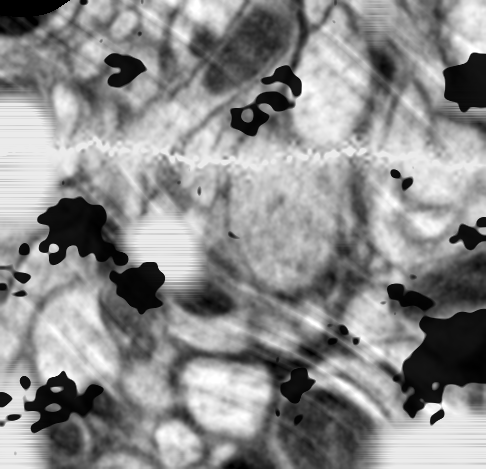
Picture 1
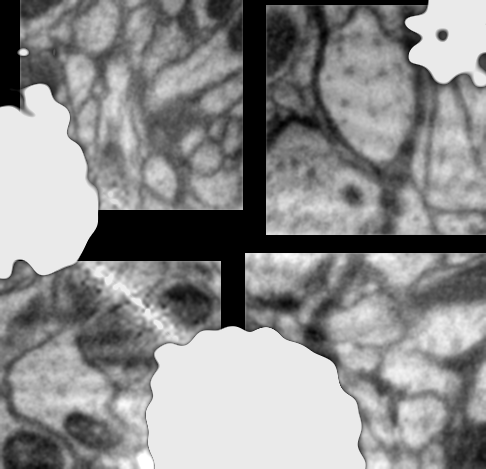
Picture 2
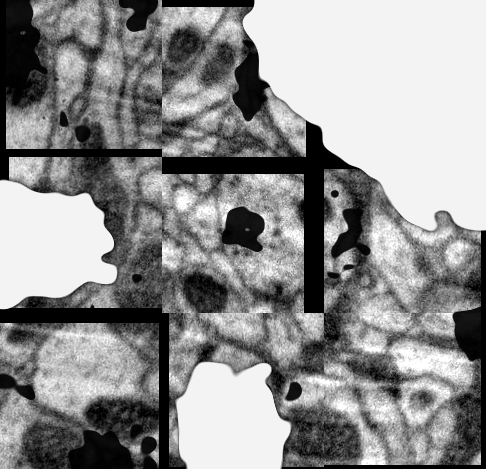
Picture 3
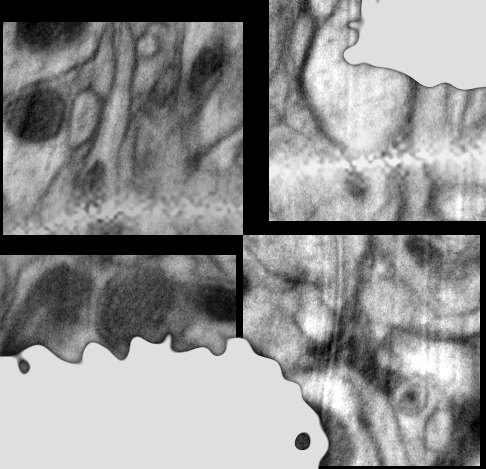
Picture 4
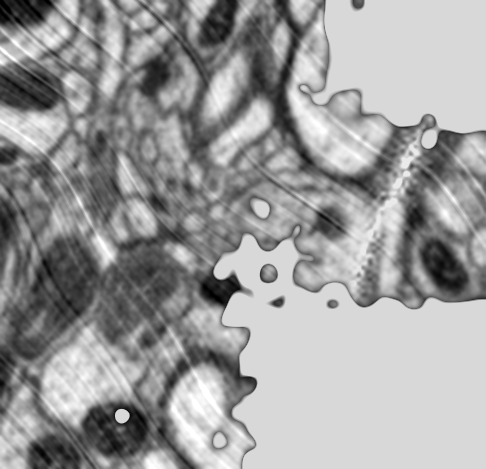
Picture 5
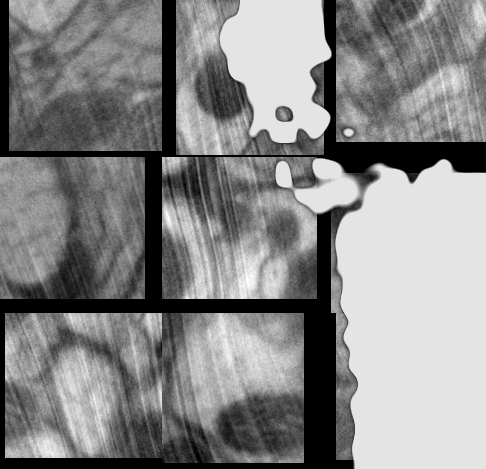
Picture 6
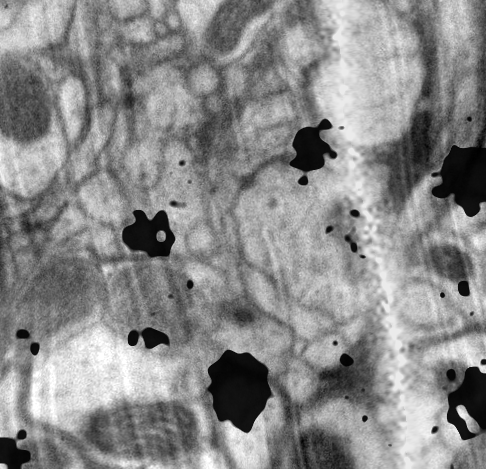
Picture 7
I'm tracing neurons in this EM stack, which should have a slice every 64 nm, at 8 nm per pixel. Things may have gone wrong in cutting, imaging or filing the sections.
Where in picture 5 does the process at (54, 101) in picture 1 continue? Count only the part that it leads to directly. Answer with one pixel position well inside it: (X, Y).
(77, 83)

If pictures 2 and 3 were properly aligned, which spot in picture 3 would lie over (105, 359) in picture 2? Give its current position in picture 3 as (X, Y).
(130, 332)

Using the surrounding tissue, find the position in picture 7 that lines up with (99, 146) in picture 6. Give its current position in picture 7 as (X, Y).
(83, 317)

